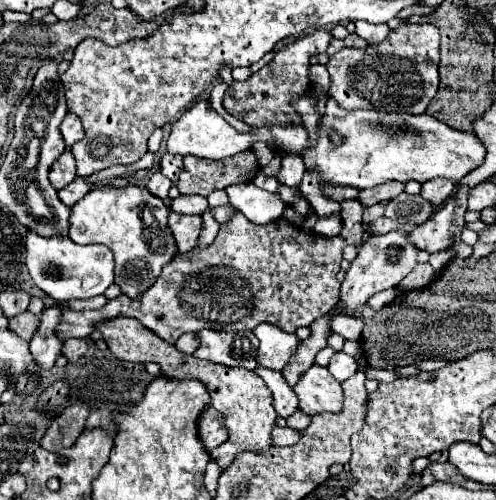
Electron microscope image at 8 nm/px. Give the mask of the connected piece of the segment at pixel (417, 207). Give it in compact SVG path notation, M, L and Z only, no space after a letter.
M401 193L399 197L391 199L385 209L385 217L413 225L421 225L429 221L431 215L433 215L433 205L425 203L421 195L409 195L409 193Z

